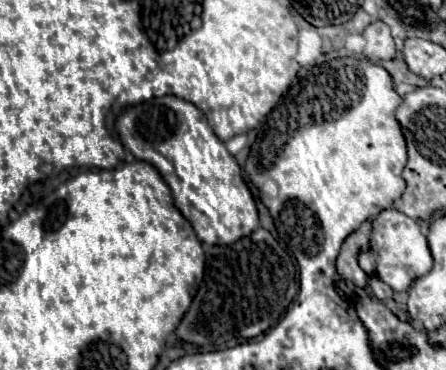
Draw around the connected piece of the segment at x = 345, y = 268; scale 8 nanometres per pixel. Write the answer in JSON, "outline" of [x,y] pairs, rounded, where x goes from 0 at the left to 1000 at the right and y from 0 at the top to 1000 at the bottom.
{"outline":[[[825,597],[771,651],[776,668],[767,668],[762,689],[758,689],[758,738],[762,738],[767,754],[780,754],[780,759],[789,759],[803,776],[821,776],[825,743],[803,716],[803,684],[807,684],[803,678],[803,668],[807,668],[803,651],[807,651],[807,635],[830,635]]]}

